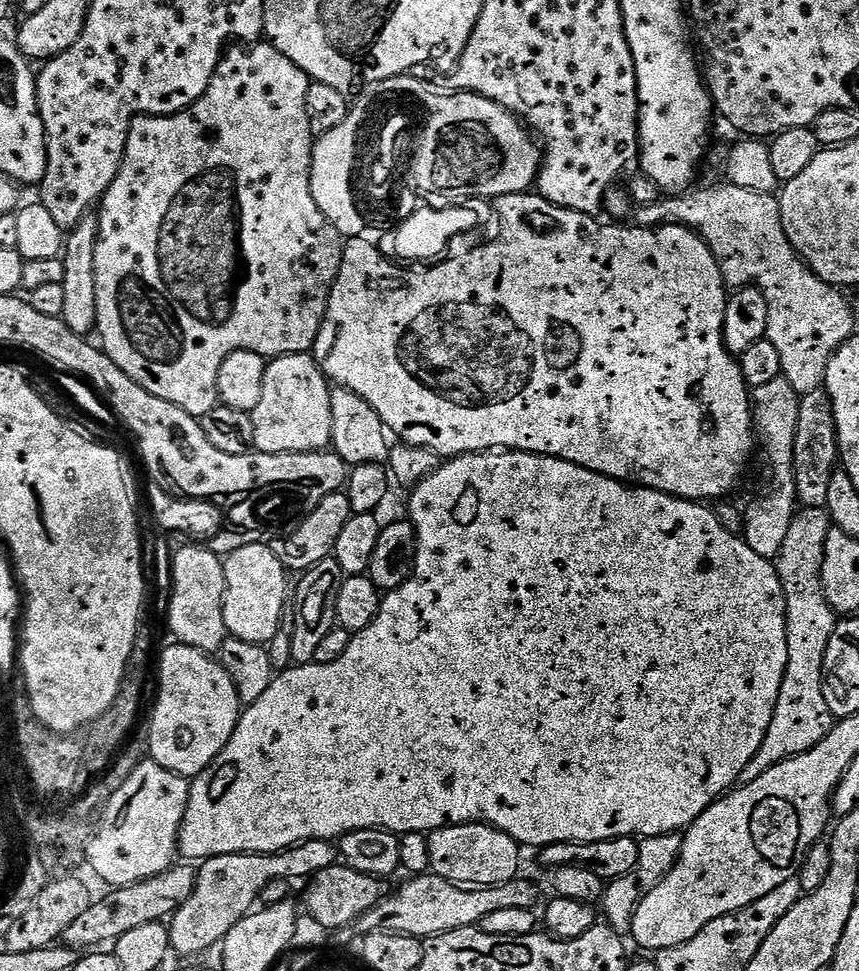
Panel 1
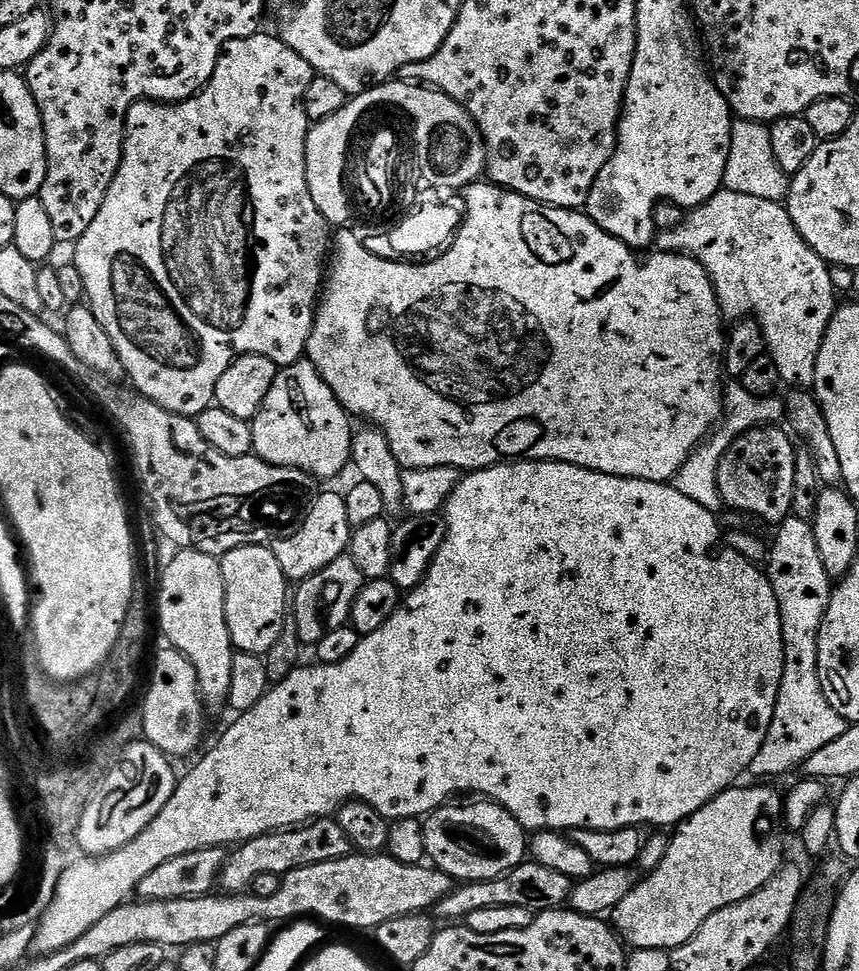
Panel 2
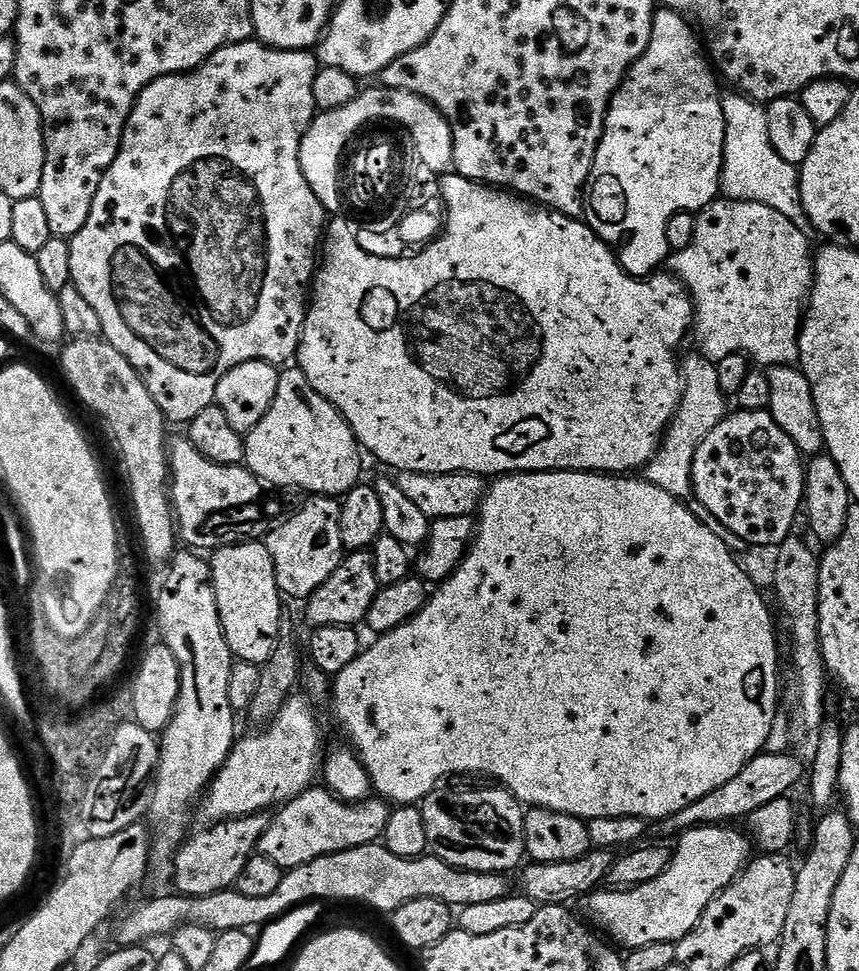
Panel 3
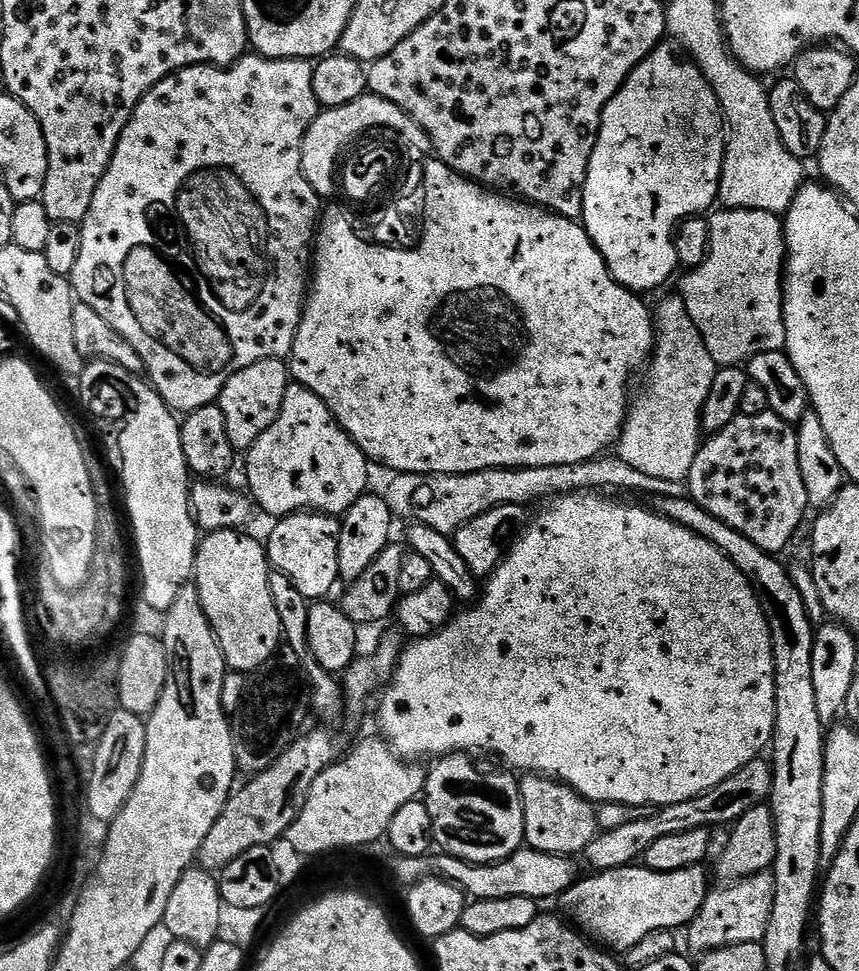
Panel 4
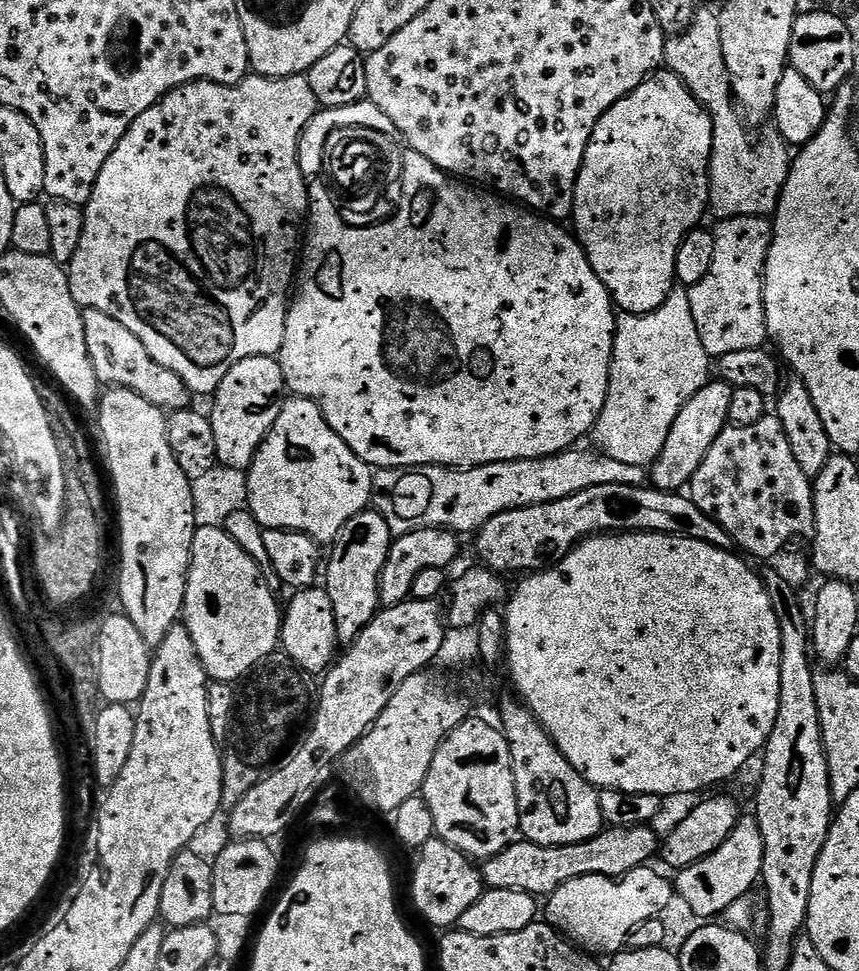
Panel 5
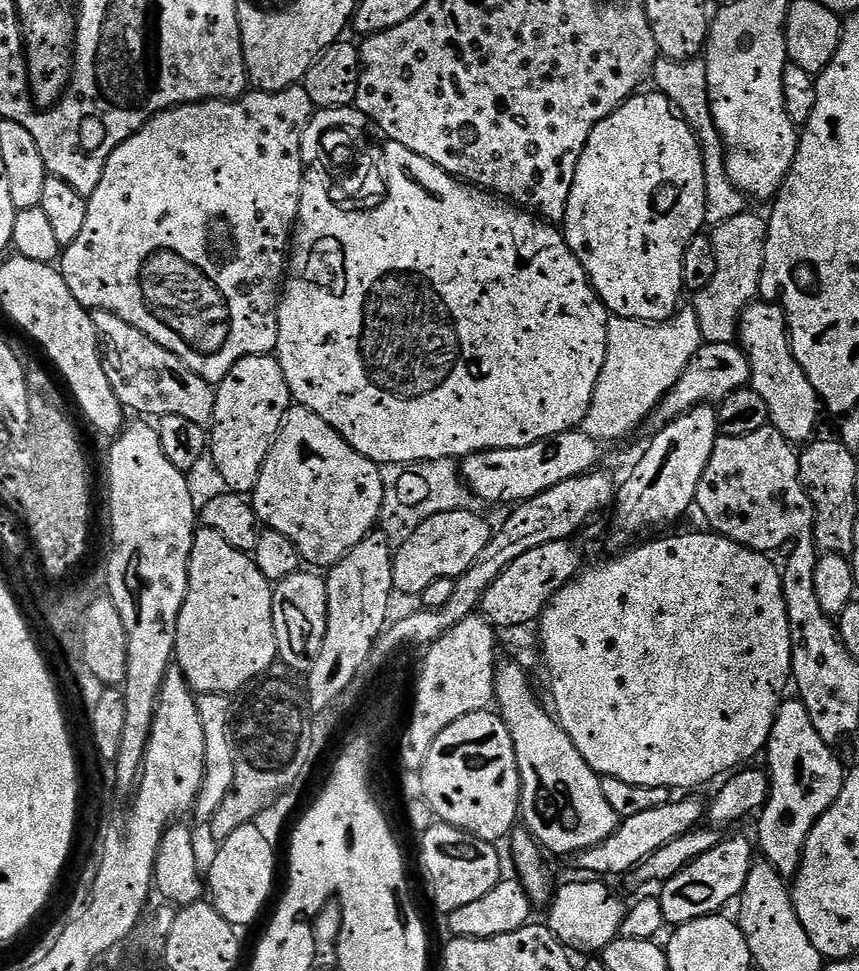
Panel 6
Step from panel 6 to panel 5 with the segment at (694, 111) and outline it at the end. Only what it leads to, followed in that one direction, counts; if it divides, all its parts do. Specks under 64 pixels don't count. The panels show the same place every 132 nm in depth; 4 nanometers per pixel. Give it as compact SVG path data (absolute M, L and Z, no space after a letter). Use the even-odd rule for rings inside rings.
M701 7L690 26L682 34L670 36L664 42L663 67L673 72L694 94L694 98L710 114L714 138L712 139L712 153L708 167L708 206L711 215L716 215L717 221L738 218L739 216L771 217L776 211L782 190L786 186L786 178L790 167L790 148L775 127L768 129L755 140L752 132L747 128L745 117L738 107L736 97L732 95L730 74L726 70L726 58L722 54L722 26L720 17L715 11Z

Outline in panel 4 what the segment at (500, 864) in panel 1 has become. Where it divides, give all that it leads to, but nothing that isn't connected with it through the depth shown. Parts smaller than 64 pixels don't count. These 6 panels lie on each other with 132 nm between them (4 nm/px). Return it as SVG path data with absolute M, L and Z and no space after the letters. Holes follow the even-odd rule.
M468 754L442 756L426 772L422 801L433 823L437 849L471 864L493 864L505 860L524 844L524 811L517 777L507 771L479 772Z

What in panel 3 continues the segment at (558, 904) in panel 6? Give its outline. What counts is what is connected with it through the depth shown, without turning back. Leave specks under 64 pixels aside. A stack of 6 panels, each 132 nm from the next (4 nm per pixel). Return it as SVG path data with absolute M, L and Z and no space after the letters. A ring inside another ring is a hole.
M711 824L679 833L672 861L666 870L662 870L662 874L658 874L658 878L642 886L591 893L586 900L587 919L601 933L609 932L617 940L615 943L624 950L650 946L650 942L675 944L690 934L690 930L694 930L706 906L710 906L710 902L714 902L714 898L726 890L726 886L735 882L753 859L753 841L736 828L739 827Z

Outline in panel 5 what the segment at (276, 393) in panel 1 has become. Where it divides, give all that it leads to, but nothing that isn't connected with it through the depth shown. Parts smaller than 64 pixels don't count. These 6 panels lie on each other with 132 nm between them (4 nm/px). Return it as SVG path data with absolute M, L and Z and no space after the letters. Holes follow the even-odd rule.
M293 395L291 398L285 399L282 410L278 414L278 422L274 422L270 434L266 434L266 438L254 458L252 467L248 469L246 475L248 478L246 508L247 511L254 514L254 518L263 528L281 528L291 532L301 532L321 546L328 546L335 542L340 537L342 526L346 526L346 522L350 522L350 518L354 518L354 514L365 511L374 500L372 495L373 469L366 462L362 462L362 458L358 458L358 454L354 454L354 450L350 450L350 446L346 442L342 442L342 438L338 438L338 434L334 434L334 430L326 422L326 418L322 414L320 407L317 406L316 401L305 400L303 396Z

